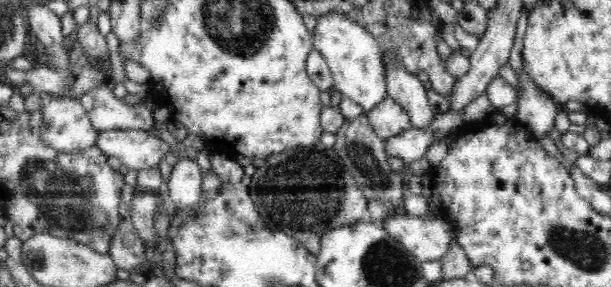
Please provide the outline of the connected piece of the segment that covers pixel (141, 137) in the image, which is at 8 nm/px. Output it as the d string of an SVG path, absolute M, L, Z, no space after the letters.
M111 130L100 131L96 147L105 156L115 156L123 166L133 170L147 170L158 166L170 150L169 145L154 131Z

